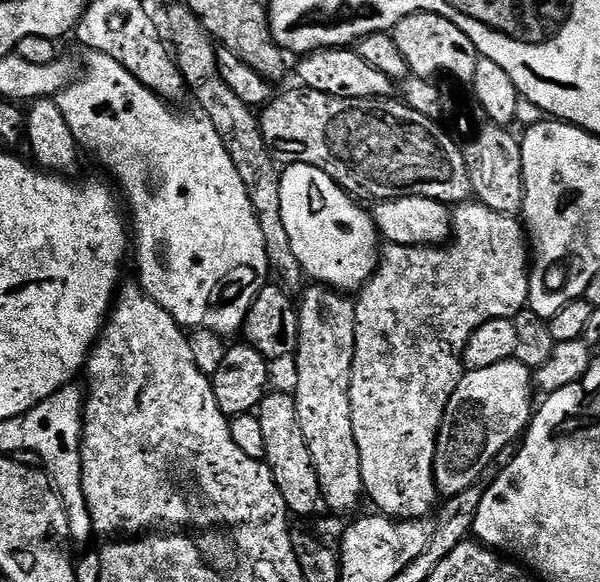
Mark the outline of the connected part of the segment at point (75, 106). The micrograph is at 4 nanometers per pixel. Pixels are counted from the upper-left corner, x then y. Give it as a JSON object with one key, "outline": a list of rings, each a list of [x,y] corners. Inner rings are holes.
{"outline":[[[88,52],[86,57],[87,65],[91,69],[81,73],[78,79],[72,81],[53,99],[57,107],[61,107],[61,115],[65,115],[65,123],[69,123],[69,131],[73,131],[75,144],[80,150],[87,152],[88,149],[123,184],[123,189],[127,192],[127,201],[131,204],[132,215],[135,216],[133,245],[134,248],[135,245],[139,248],[139,278],[137,278],[139,288],[167,311],[178,325],[183,326],[184,330],[208,329],[220,335],[238,334],[249,315],[249,307],[253,307],[257,295],[263,290],[263,286],[268,284],[269,266],[265,251],[265,235],[261,235],[261,223],[257,223],[253,203],[249,203],[249,191],[245,191],[245,183],[241,183],[241,175],[237,175],[237,167],[233,167],[233,159],[229,159],[229,151],[225,151],[225,143],[221,143],[221,135],[217,135],[213,123],[202,115],[194,117],[191,113],[174,113],[171,110],[174,108],[168,102],[143,86],[125,67],[117,63],[116,59],[94,52]],[[143,181],[155,185],[155,190],[150,193],[143,186]]]}

